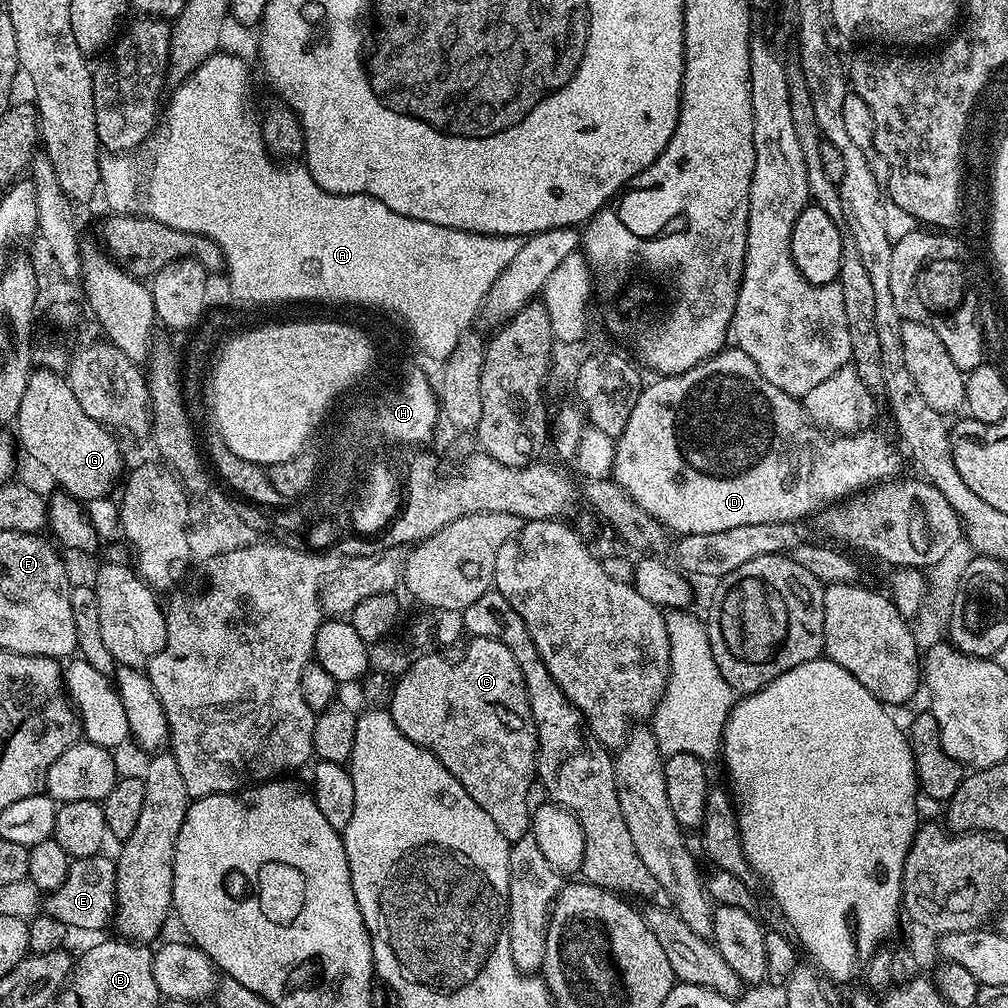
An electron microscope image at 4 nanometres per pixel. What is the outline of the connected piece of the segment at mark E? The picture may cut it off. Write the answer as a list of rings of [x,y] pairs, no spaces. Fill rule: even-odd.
[[[108,854],[88,856],[85,860],[73,859],[68,865],[68,877],[58,890],[43,897],[43,915],[58,918],[70,930],[81,928],[84,932],[96,932],[109,927],[116,911],[116,861]]]

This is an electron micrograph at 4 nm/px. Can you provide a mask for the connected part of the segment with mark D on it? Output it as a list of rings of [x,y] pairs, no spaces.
[[[725,347],[717,356],[711,356],[698,366],[686,370],[677,376],[660,376],[652,385],[641,387],[640,397],[634,406],[634,414],[630,414],[630,422],[626,422],[626,430],[615,441],[616,460],[612,464],[611,479],[620,485],[622,490],[633,499],[649,516],[655,518],[669,533],[678,532],[681,537],[688,535],[713,534],[719,531],[733,529],[734,526],[757,525],[759,523],[790,523],[792,521],[807,521],[807,516],[819,513],[825,506],[831,506],[841,500],[846,500],[857,492],[872,487],[874,484],[899,477],[900,456],[888,445],[884,436],[879,436],[876,430],[854,432],[850,436],[829,434],[816,427],[814,421],[804,413],[804,405],[799,399],[766,382],[762,378],[762,370],[754,366],[741,348]]]

